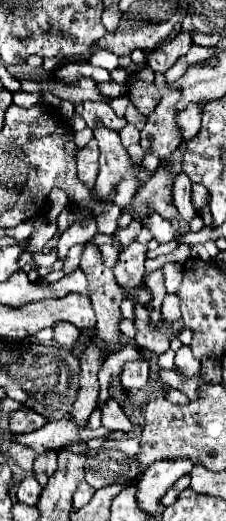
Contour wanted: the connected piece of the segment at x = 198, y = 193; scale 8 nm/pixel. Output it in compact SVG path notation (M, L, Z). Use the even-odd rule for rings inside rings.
M192 186L192 202L194 202L194 208L196 208L196 216L202 216L202 208L208 206L208 202L210 202L208 190L204 186L200 186L200 188Z

